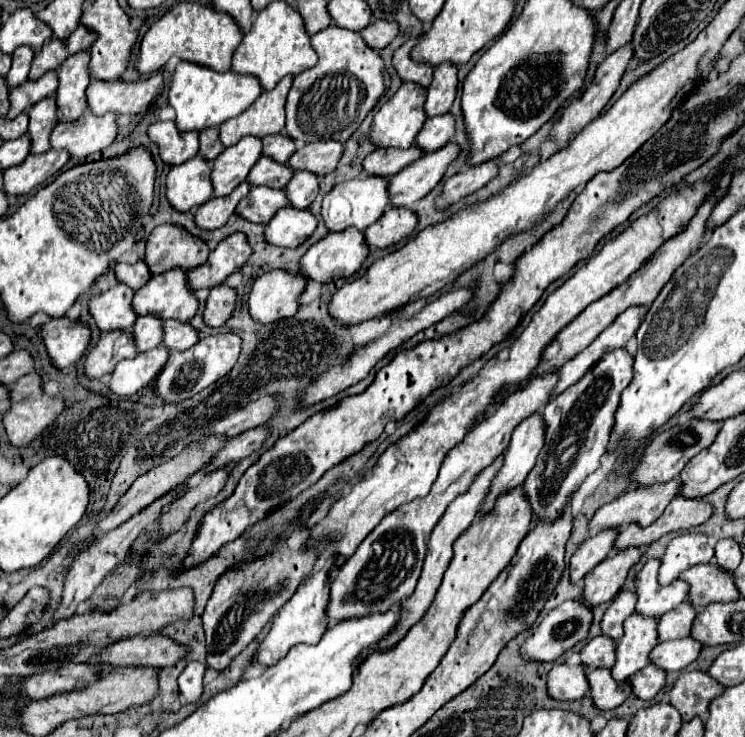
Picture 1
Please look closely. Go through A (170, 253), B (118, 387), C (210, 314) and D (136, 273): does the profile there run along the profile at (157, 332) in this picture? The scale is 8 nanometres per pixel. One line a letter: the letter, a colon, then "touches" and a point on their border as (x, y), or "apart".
A: apart
B: touches (150, 349)
C: apart
D: apart

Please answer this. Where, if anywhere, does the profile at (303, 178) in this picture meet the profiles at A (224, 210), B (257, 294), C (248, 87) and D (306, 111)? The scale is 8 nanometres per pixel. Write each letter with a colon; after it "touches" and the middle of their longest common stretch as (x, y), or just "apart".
A: apart
B: apart
C: apart
D: apart

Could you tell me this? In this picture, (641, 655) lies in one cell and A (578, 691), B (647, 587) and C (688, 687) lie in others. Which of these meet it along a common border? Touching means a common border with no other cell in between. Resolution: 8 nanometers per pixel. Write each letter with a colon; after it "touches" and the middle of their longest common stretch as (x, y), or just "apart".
A: apart
B: touches (645, 615)
C: apart

